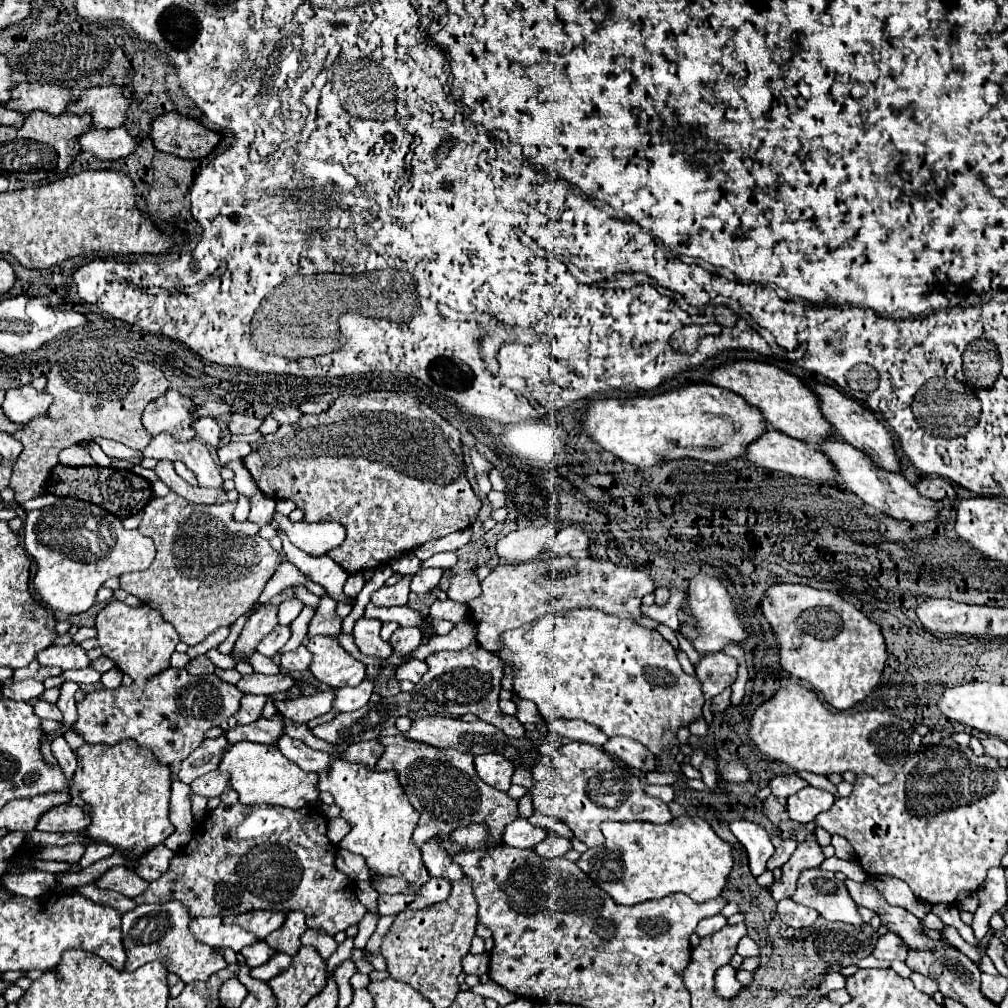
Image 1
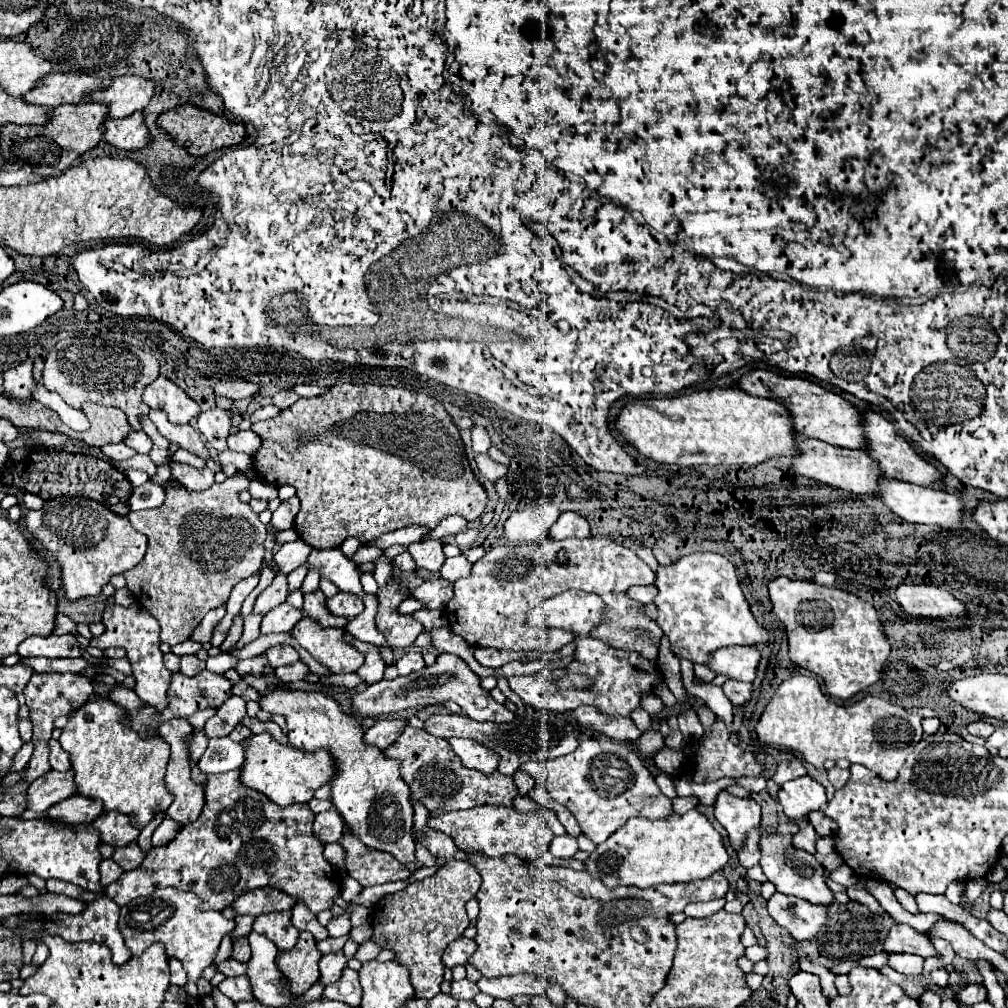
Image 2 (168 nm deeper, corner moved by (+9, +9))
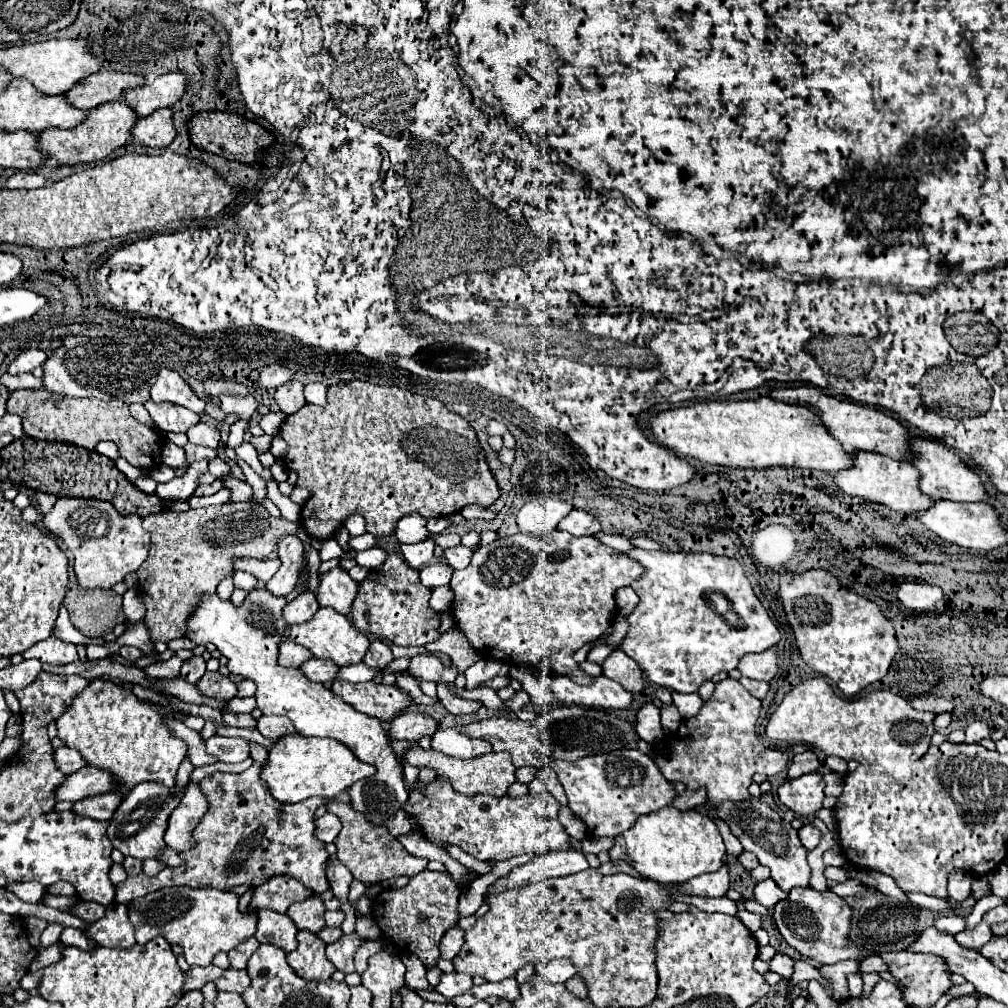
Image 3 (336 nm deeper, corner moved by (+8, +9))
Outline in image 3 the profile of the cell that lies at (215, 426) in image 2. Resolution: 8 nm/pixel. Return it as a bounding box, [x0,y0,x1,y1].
[221,395,257,419]

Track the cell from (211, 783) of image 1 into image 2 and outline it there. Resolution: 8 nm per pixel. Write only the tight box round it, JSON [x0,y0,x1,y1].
[198,737,244,775]

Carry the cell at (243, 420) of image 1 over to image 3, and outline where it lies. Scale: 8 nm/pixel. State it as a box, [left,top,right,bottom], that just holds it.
[205,381,249,397]

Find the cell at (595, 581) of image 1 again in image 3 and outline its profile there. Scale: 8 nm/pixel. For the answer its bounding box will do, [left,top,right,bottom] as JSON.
[451,531,645,685]

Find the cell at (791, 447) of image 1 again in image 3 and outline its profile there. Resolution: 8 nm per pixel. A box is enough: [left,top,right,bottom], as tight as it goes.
[831,451,931,513]

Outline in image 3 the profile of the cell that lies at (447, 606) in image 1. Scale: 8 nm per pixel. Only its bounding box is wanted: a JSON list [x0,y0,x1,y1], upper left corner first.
[419,561,453,589]

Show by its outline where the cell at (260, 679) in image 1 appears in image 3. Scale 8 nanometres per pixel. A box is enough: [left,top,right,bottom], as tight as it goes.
[299,657,337,683]

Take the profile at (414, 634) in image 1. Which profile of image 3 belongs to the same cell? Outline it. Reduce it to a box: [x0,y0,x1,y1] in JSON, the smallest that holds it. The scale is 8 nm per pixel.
[351,553,441,647]

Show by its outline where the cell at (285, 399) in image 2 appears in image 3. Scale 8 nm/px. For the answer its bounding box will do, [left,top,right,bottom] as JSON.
[275,381,305,415]

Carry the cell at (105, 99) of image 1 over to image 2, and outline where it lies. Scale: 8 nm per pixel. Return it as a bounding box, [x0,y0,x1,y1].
[92,75,156,119]

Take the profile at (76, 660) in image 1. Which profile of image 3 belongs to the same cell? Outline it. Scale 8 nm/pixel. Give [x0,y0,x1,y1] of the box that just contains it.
[23,635,77,665]

